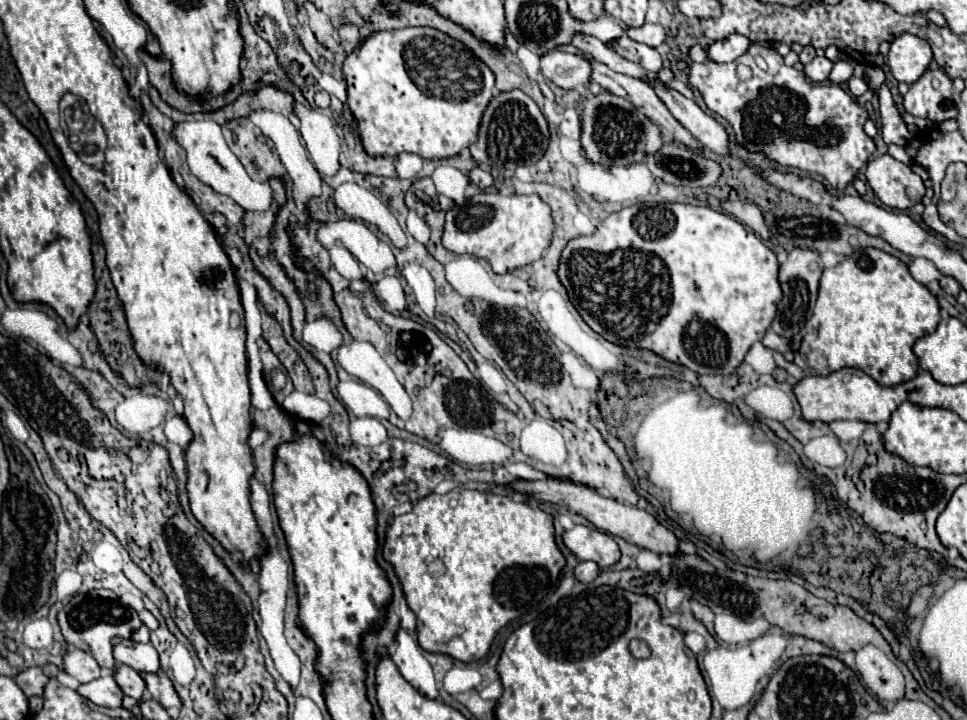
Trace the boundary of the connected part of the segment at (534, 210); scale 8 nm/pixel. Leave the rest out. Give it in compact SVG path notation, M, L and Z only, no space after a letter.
M484 191L468 199L464 205L454 205L452 209L446 211L446 223L444 223L444 235L442 235L442 245L458 255L474 255L482 257L490 263L494 273L508 273L518 267L524 267L536 259L542 257L546 251L550 237L552 237L552 217L550 217L550 207L538 197L538 195L500 195L496 191Z

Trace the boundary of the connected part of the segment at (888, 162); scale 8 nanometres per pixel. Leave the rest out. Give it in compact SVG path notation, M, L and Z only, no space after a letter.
M882 155L868 163L866 181L886 207L898 211L920 203L926 191L922 179L908 165L890 155Z

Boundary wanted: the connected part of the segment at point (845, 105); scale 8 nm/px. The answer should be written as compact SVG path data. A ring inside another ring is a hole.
M752 43L748 51L732 63L692 63L688 69L688 85L702 93L706 107L728 121L734 131L736 143L752 153L760 153L766 159L778 163L784 169L800 169L804 173L820 175L832 189L844 191L858 177L860 169L874 153L874 141L864 133L868 113L860 107L844 89L832 83L812 83L802 71L784 65L784 59L774 47L762 47ZM736 65L750 65L752 79L740 81L736 77Z

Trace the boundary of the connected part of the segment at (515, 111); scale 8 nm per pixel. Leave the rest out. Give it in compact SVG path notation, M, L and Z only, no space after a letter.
M514 89L508 93L498 93L488 103L480 129L478 129L478 141L470 145L470 153L476 163L488 165L492 169L510 169L518 165L532 165L538 159L542 159L546 147L548 147L548 125L544 115L540 113L538 105L522 91Z

